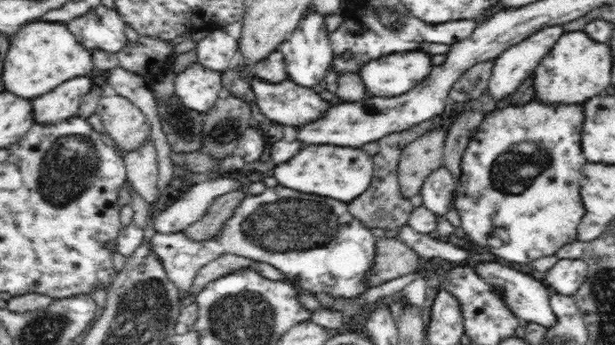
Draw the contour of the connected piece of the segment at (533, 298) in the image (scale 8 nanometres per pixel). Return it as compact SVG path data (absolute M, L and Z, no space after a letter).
M495 260L477 263L473 268L485 282L493 284L501 292L502 297L504 297L504 303L524 323L537 323L537 325L542 325L546 328L553 327L557 323L557 316L553 315L550 305L553 291L550 287L547 289L547 285L539 283L537 279L531 279L529 275L525 275L521 271L515 271L511 267L499 265L499 263L495 263Z

